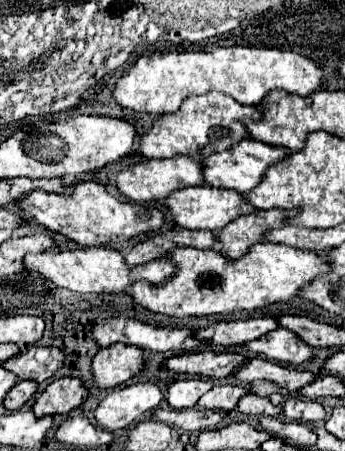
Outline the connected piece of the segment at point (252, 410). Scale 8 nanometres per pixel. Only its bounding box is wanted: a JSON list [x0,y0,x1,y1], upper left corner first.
[239,394,269,416]

